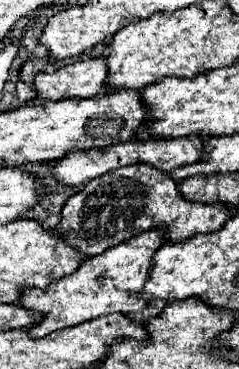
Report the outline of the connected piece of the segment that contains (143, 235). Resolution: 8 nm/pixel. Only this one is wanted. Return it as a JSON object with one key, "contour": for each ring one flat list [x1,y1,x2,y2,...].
{"contour":[[162,228,140,232,138,236,110,248,108,252,88,258,74,274,52,282,46,290,22,288,18,304,30,312,42,314,42,320,32,328,28,328,28,334,38,340,50,332,70,328,70,326,94,320,98,316,106,316,112,312,128,314,128,312,140,312,142,308,146,308,148,302,140,298,140,292,148,276,150,258,162,244,164,244]]}

